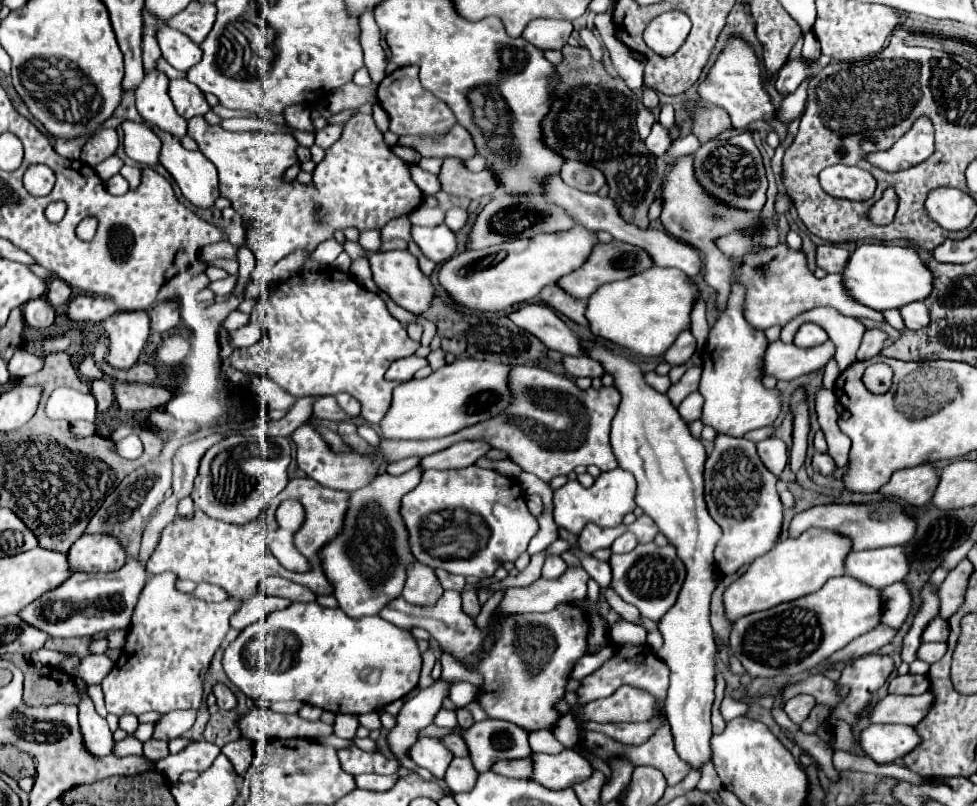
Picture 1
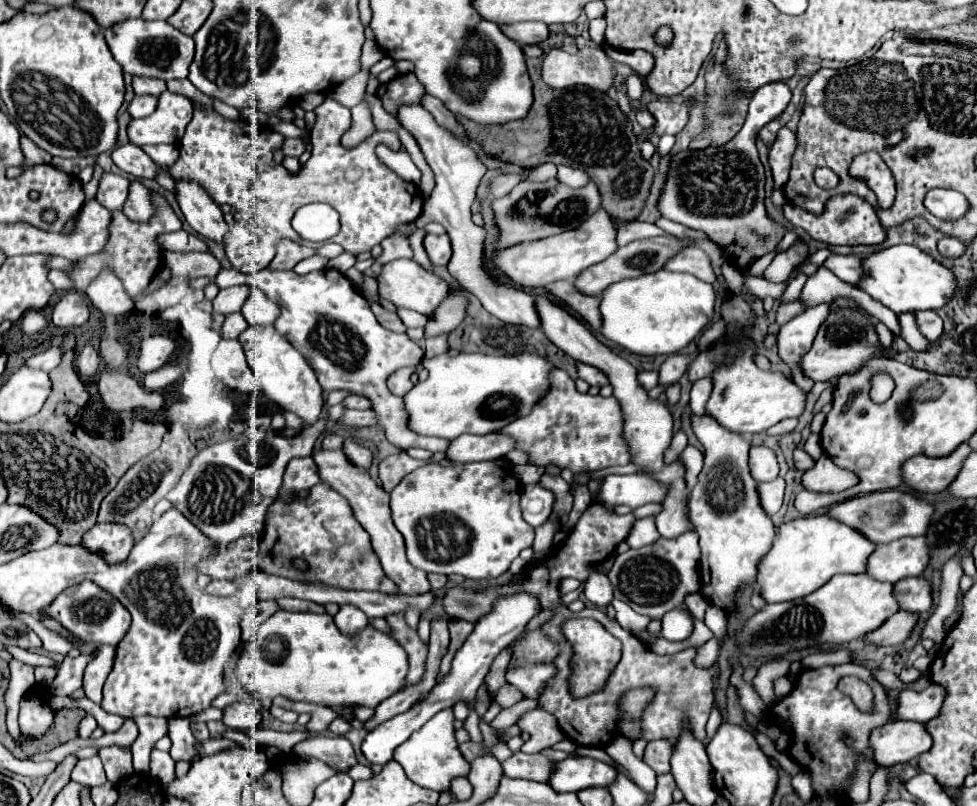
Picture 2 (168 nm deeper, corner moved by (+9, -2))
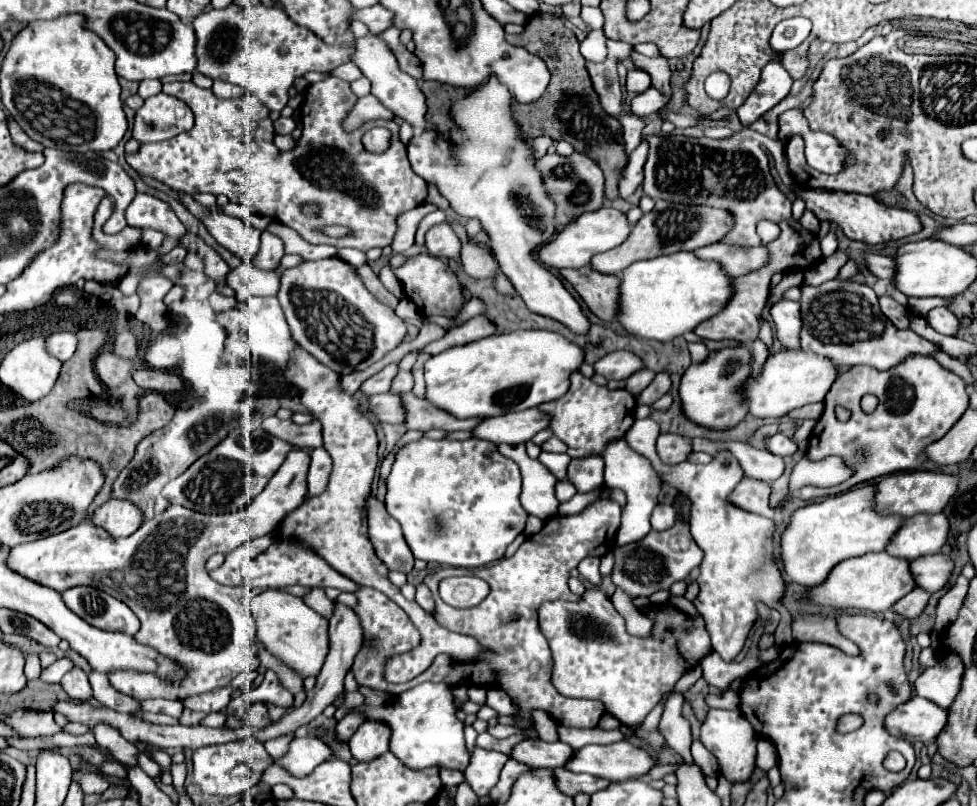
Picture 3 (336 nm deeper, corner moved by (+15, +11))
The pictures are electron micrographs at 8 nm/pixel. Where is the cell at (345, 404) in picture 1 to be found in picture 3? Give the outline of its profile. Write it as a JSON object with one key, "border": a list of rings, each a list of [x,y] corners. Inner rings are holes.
{"border":[[[389,364],[389,366],[383,368],[381,372],[377,372],[375,376],[367,378],[367,380],[361,384],[359,390],[361,390],[365,396],[389,392],[389,388],[391,388],[391,380],[393,380],[395,374],[397,374],[397,364]]]}

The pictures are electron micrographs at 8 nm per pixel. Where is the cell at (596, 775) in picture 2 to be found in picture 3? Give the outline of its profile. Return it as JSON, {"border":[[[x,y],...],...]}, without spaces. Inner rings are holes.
{"border":[[[621,740],[607,746],[583,746],[573,752],[573,758],[565,764],[565,768],[577,774],[587,772],[611,782],[623,782],[649,772],[655,762],[657,758],[647,748]]]}

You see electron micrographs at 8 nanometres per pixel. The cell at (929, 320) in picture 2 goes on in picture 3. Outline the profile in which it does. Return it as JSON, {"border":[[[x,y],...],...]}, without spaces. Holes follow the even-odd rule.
{"border":[[[943,306],[929,310],[929,314],[927,314],[925,318],[927,318],[927,322],[929,322],[939,334],[949,334],[949,336],[953,336],[953,334],[957,332],[957,326],[959,326],[957,318],[955,318],[947,308],[943,308]]]}

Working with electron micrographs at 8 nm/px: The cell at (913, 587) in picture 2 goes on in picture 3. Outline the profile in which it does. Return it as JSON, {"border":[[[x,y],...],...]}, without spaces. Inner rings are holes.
{"border":[[[933,554],[933,556],[923,556],[913,562],[909,562],[911,574],[915,578],[915,584],[923,590],[929,590],[931,594],[941,590],[953,570],[953,562],[945,554]]]}

